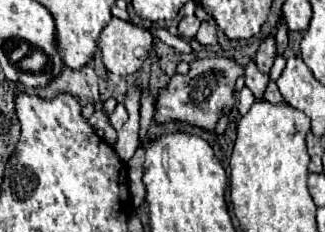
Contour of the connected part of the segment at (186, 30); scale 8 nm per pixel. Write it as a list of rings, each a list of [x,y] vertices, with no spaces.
[[[185,16],[181,22],[179,22],[179,36],[189,40],[189,38],[195,38],[197,30],[199,30],[199,18],[197,16]]]

